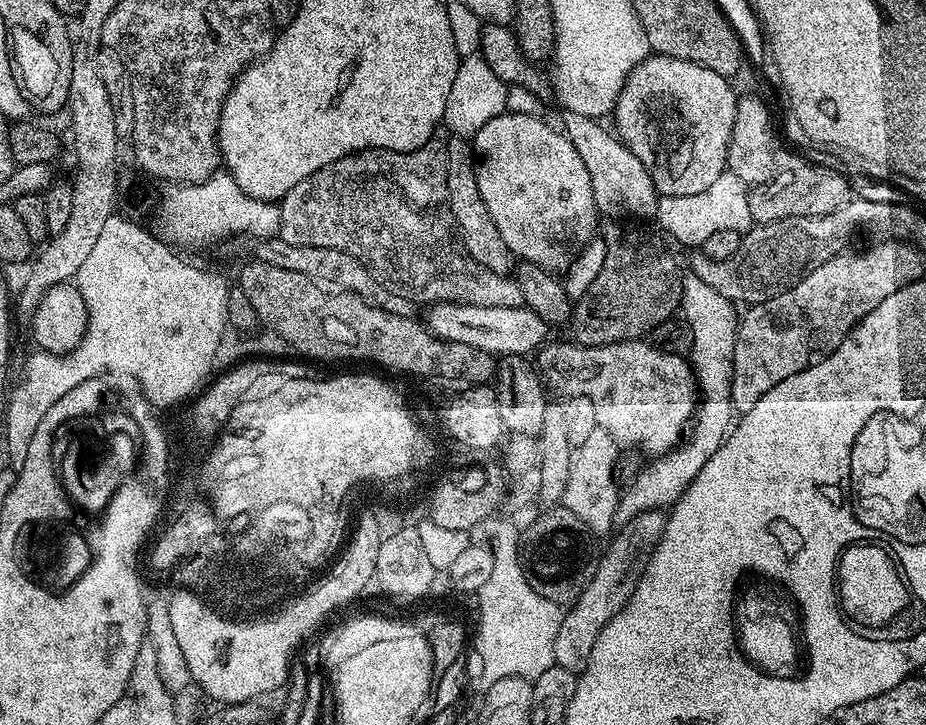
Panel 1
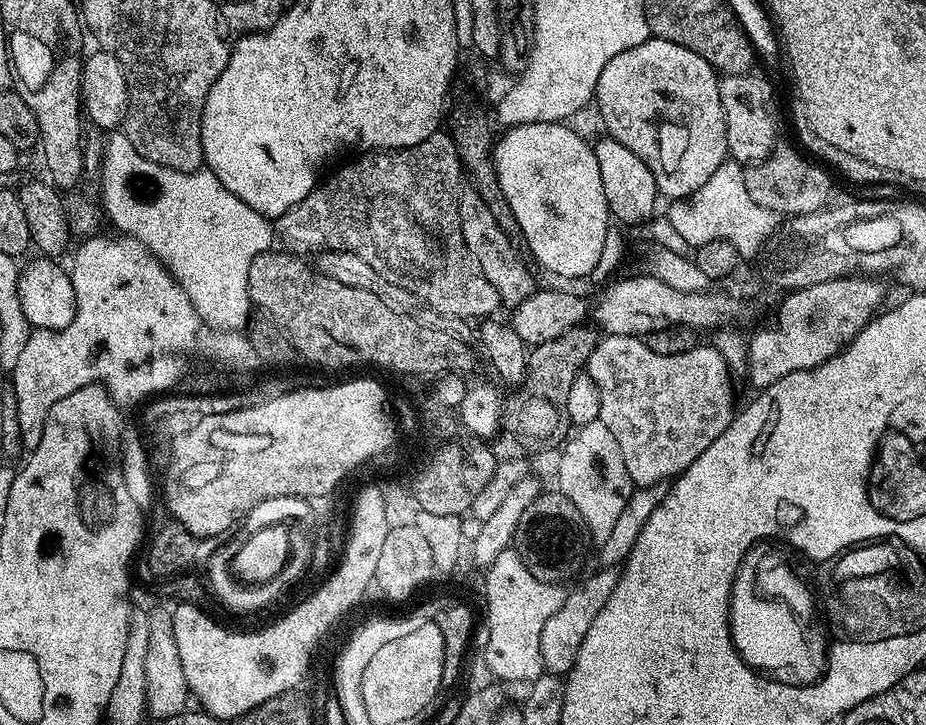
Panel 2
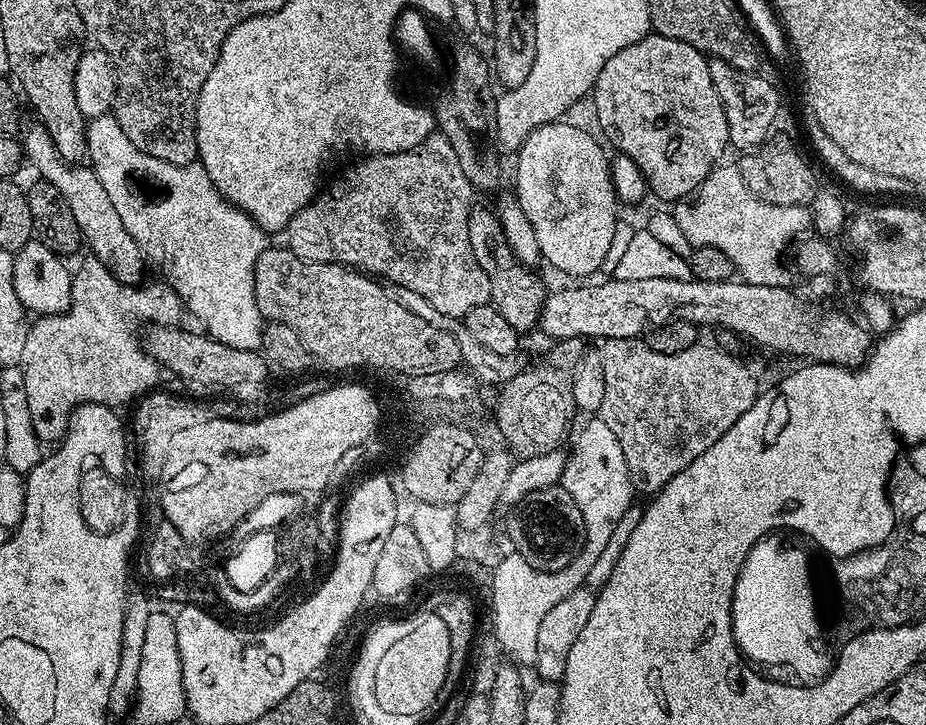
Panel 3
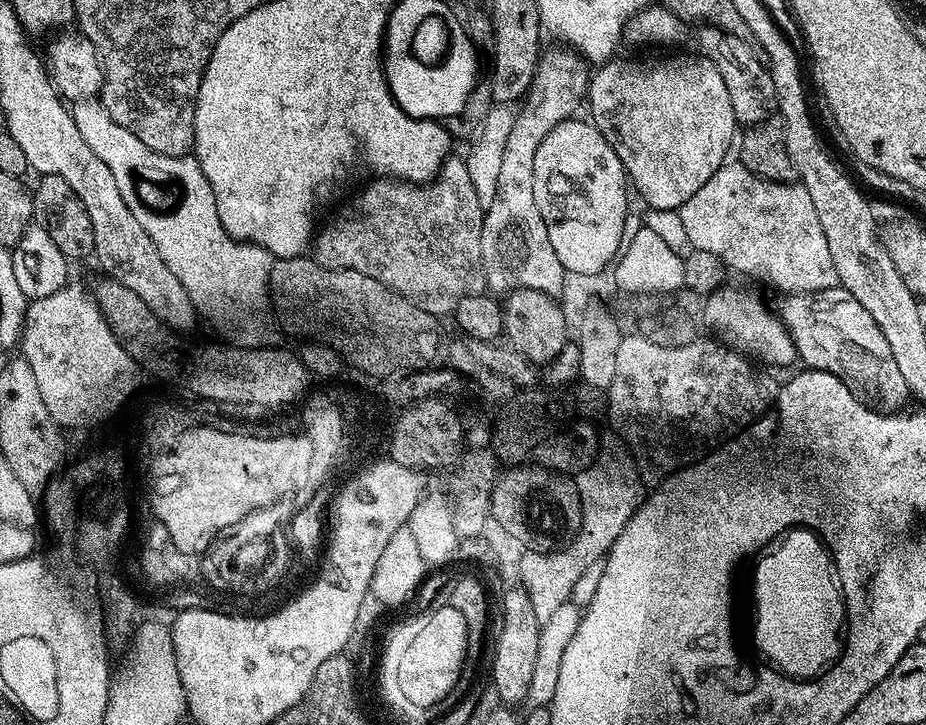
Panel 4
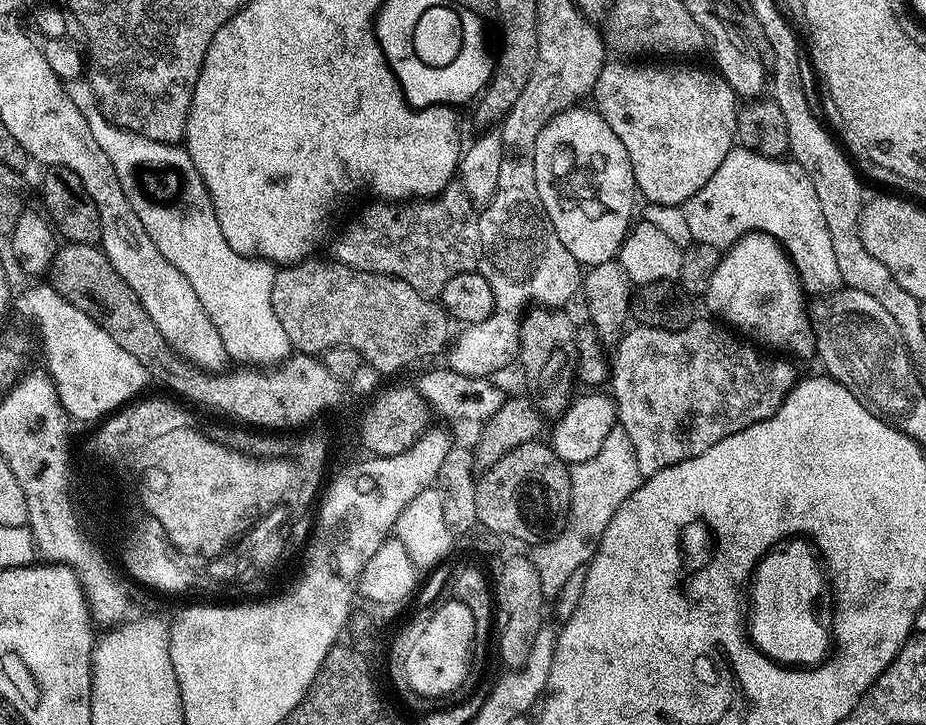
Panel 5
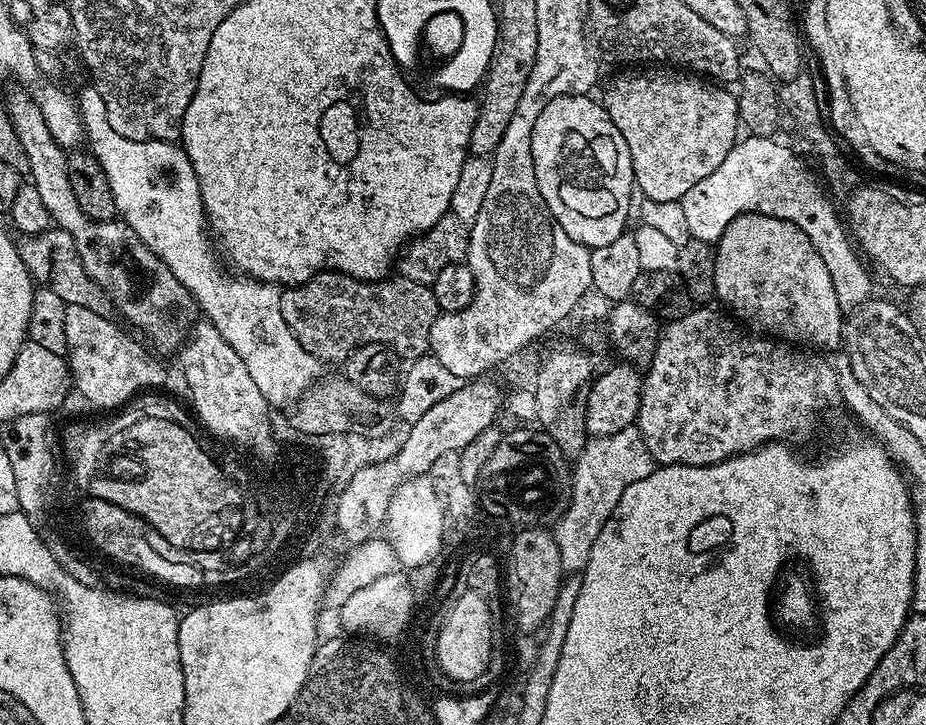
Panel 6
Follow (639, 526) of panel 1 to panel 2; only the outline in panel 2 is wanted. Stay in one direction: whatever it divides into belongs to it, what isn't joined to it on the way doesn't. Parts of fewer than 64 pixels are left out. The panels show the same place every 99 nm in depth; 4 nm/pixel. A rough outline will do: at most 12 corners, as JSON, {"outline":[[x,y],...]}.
{"outline":[[615,567],[585,575],[542,626],[545,673],[564,676],[610,602]]}

